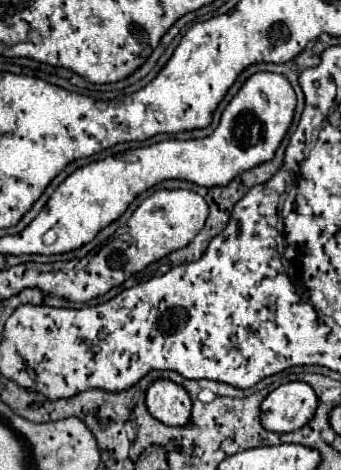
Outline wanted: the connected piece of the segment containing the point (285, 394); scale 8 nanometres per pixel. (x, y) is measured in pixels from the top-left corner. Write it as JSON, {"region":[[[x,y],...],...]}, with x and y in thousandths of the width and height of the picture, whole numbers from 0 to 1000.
{"region":[[[853,811],[795,832],[765,857],[765,900],[806,921],[853,921],[889,909],[930,870],[924,832],[889,811]]]}

